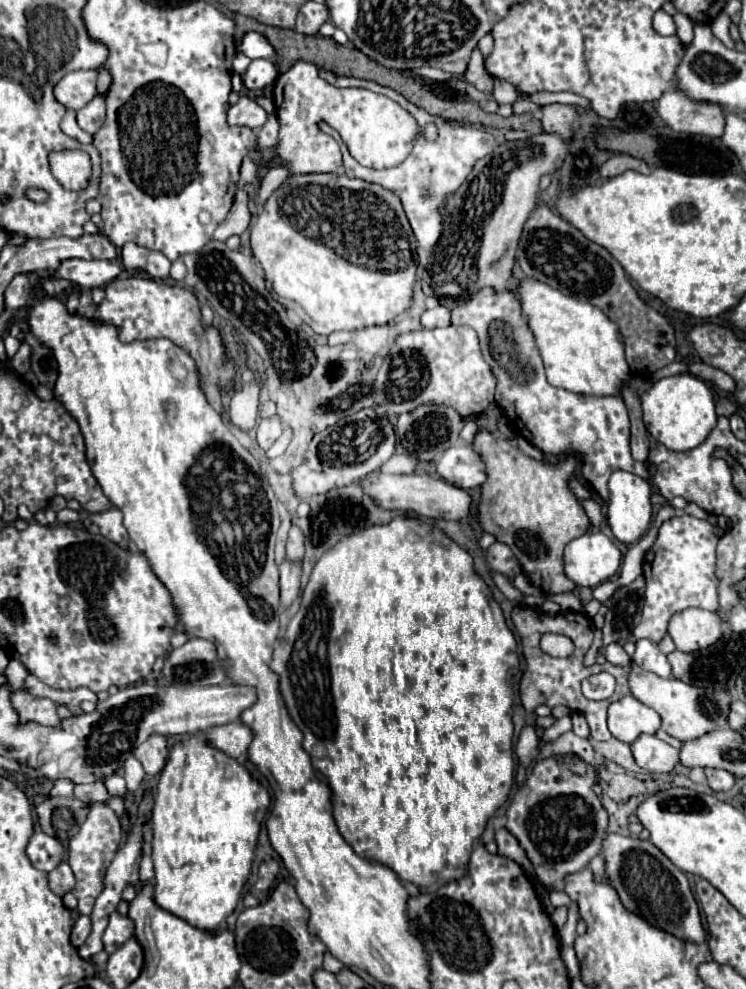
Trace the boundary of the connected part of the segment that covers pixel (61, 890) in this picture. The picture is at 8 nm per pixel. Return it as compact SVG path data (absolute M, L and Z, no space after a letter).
M62 862L58 868L54 868L48 874L48 882L50 882L50 890L56 896L64 896L66 892L70 892L74 888L74 874L72 874L70 866L66 862Z

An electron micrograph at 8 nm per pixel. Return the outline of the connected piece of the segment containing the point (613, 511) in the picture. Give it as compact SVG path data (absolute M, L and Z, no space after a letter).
M614 472L610 478L606 518L618 542L638 542L652 520L650 484L630 472Z

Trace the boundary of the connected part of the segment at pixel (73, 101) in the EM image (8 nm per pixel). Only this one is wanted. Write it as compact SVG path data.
M78 70L66 74L54 88L54 96L68 110L78 110L88 104L96 94L98 70Z

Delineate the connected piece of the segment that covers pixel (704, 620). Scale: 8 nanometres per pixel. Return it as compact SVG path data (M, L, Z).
M686 608L670 618L668 634L674 640L676 650L694 652L720 638L720 618L702 608Z

